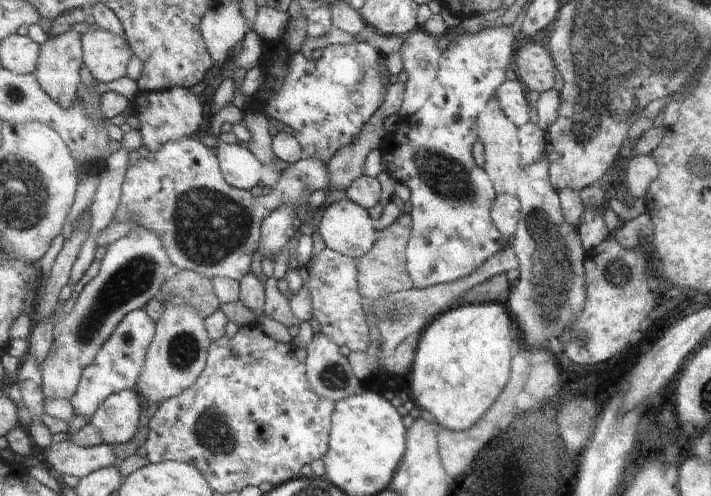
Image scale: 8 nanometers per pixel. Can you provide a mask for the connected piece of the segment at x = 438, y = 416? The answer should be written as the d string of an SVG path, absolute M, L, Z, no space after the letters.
M461 304L445 312L420 335L410 376L417 409L425 409L439 426L453 432L473 428L504 393L511 378L513 318L507 304Z

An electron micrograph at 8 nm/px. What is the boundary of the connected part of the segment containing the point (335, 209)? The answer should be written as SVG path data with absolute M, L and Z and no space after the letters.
M351 199L327 205L319 229L327 247L357 259L373 250L379 233L367 209Z

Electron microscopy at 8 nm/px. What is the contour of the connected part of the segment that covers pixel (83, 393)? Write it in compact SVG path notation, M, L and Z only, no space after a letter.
M144 308L133 311L123 318L115 333L111 334L109 340L100 348L95 361L83 370L79 388L70 400L76 415L83 416L89 422L108 396L127 389L135 390L145 366L148 348L155 337L156 322Z

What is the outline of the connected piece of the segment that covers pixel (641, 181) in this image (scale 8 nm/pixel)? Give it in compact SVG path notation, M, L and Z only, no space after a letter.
M635 155L631 160L622 163L620 177L633 197L642 197L649 184L657 178L657 166L648 155Z

